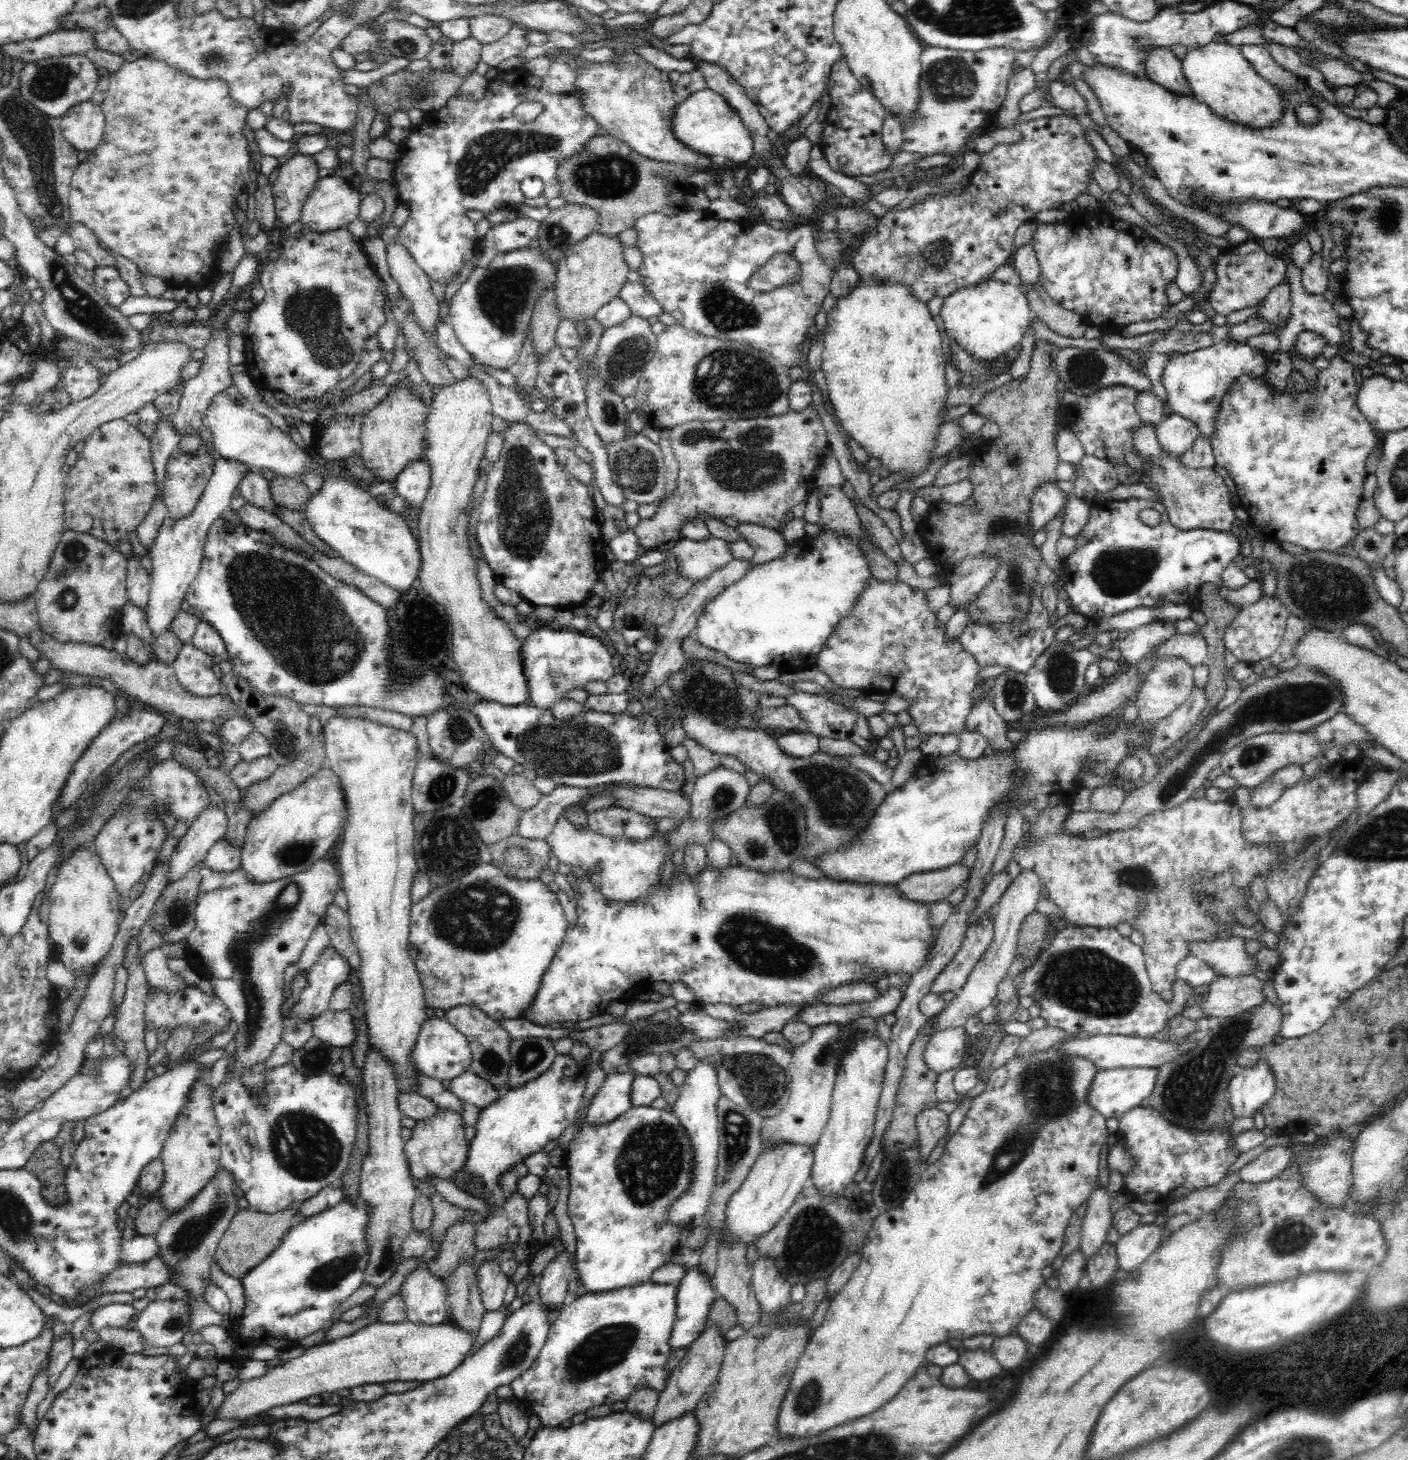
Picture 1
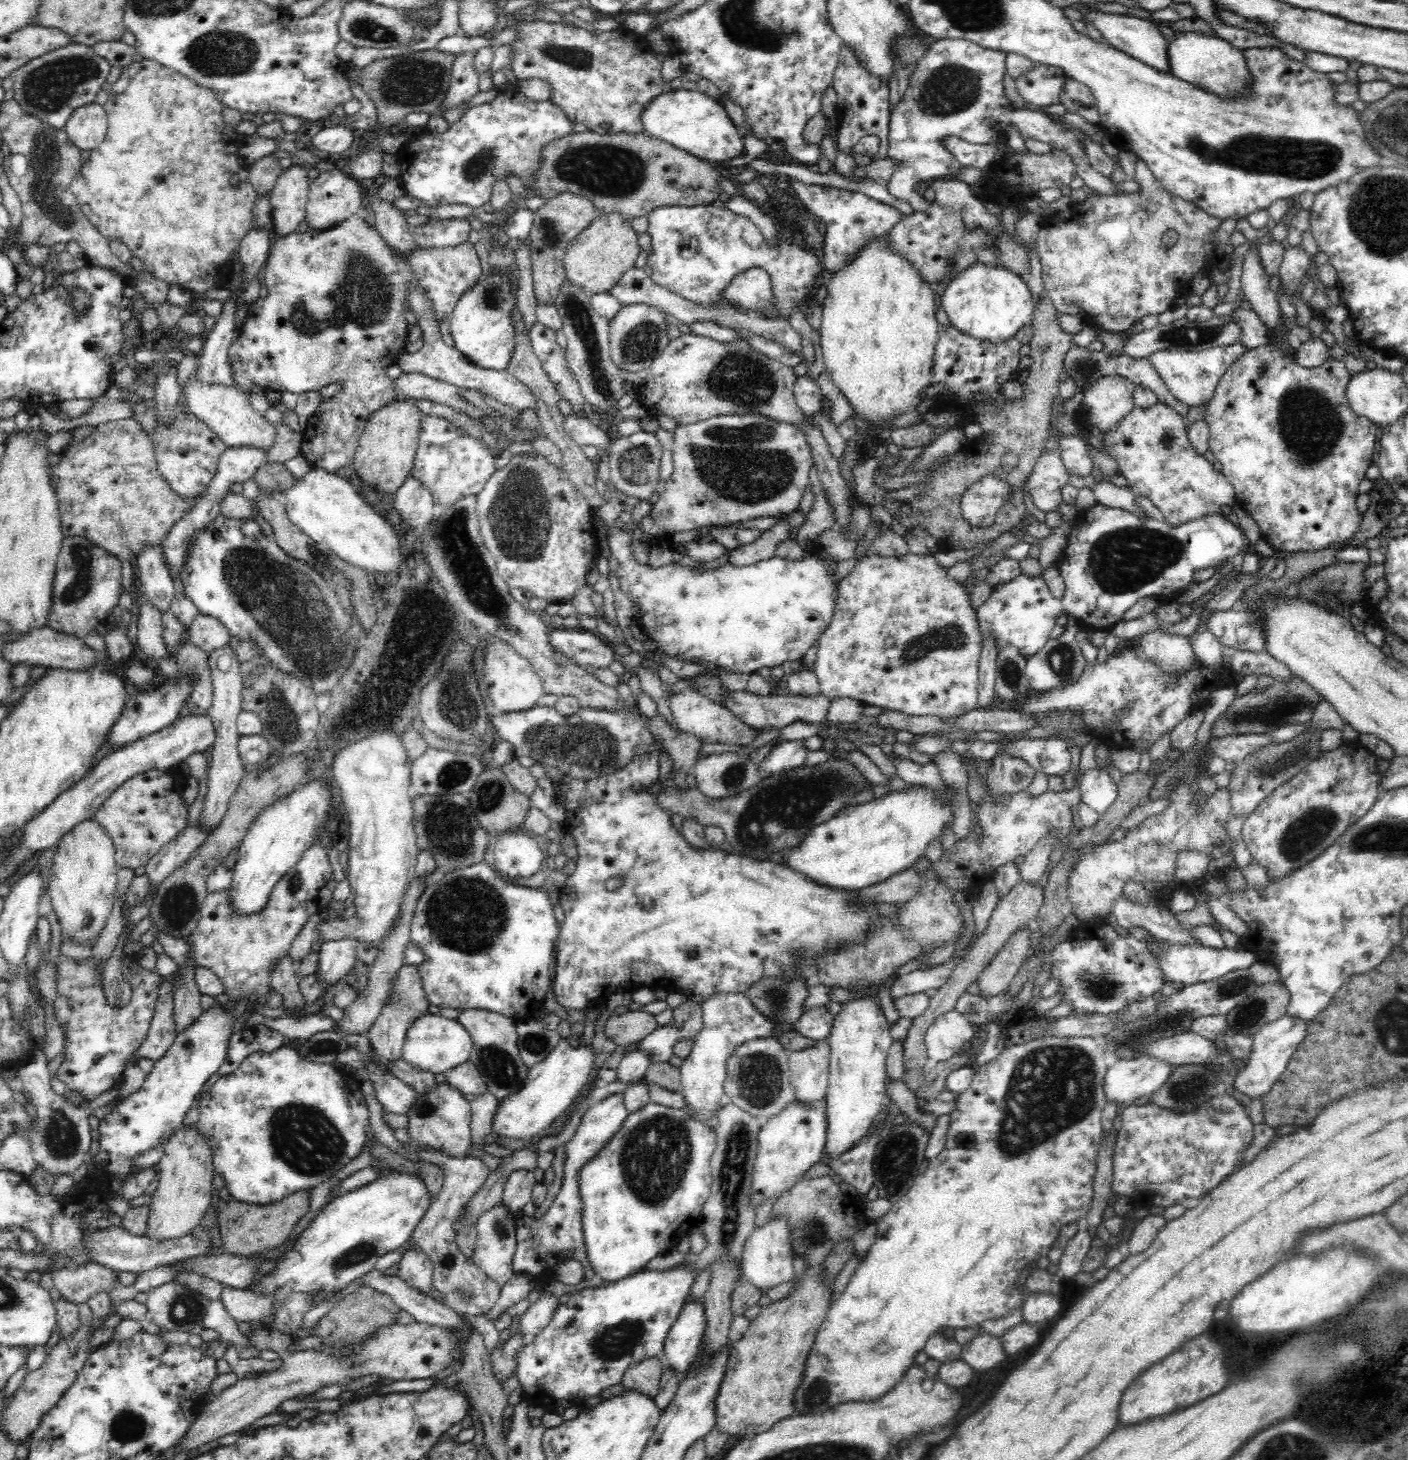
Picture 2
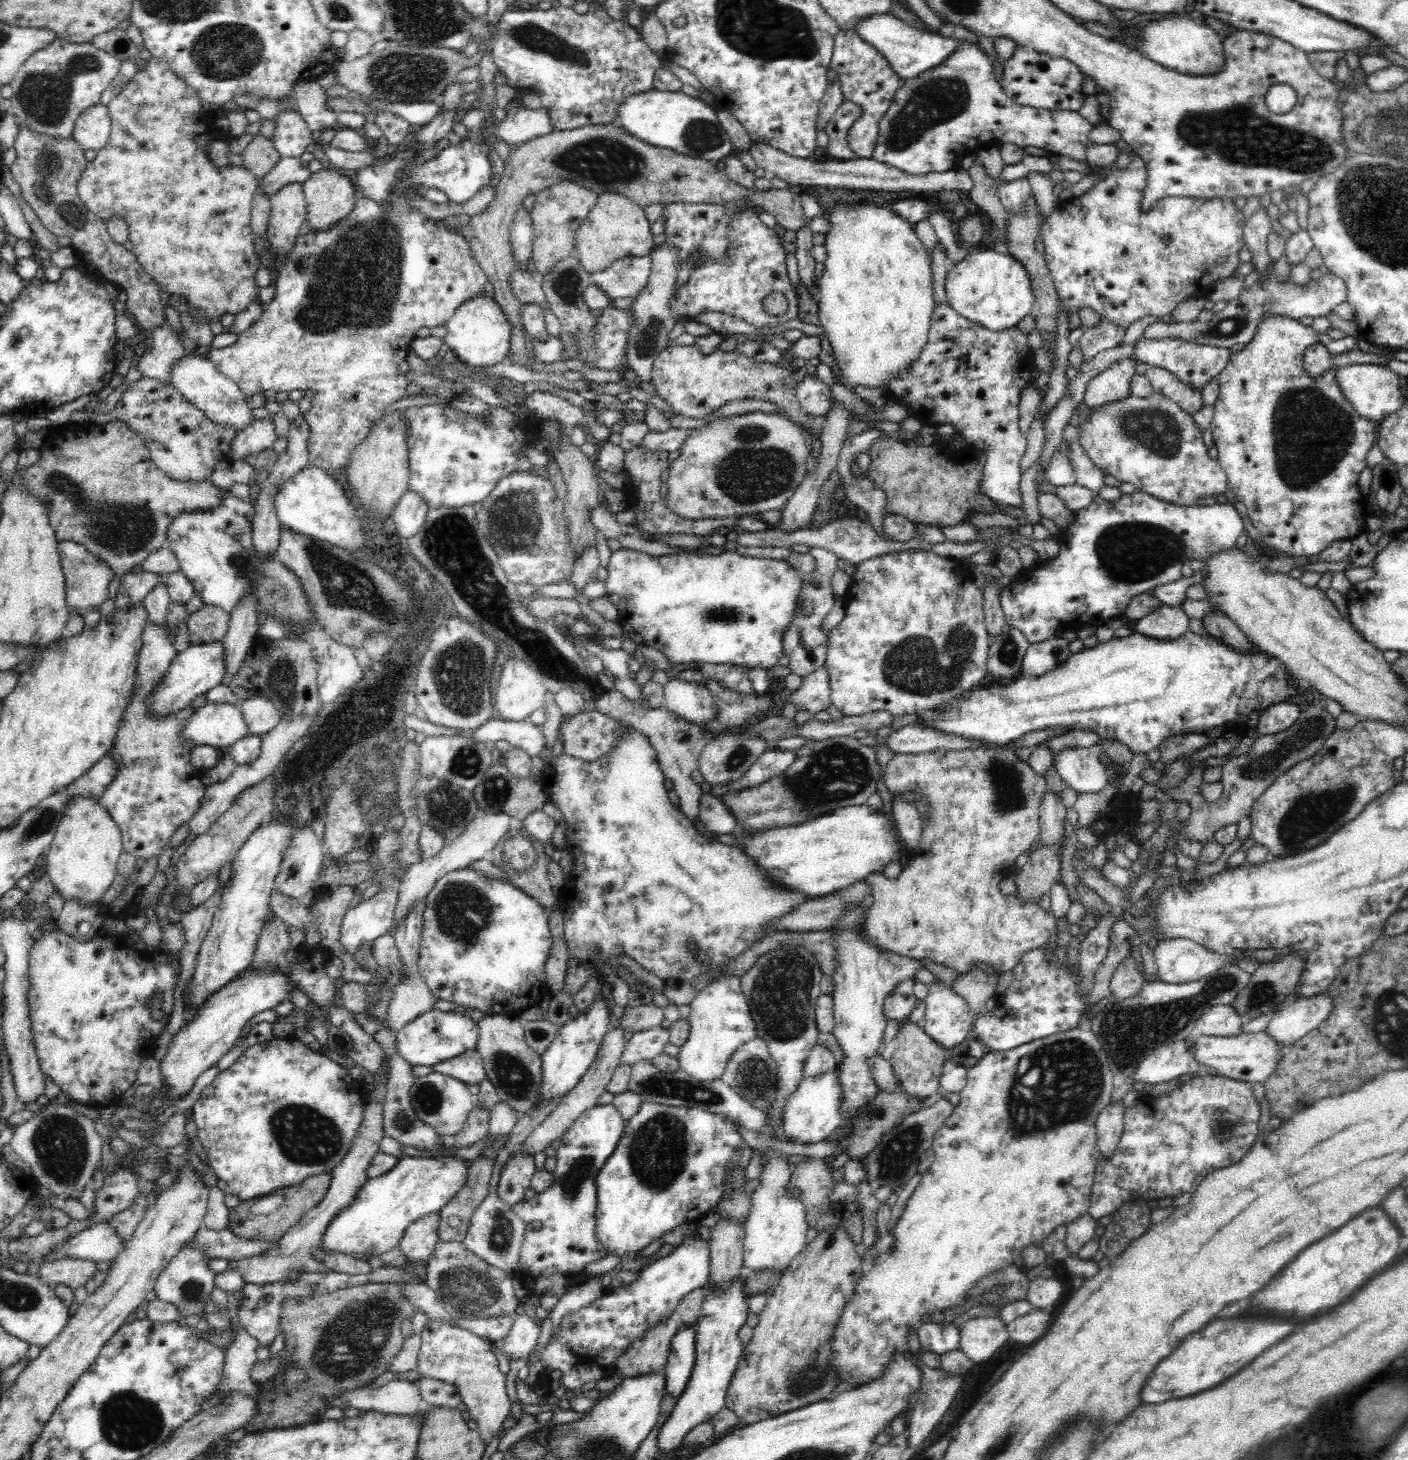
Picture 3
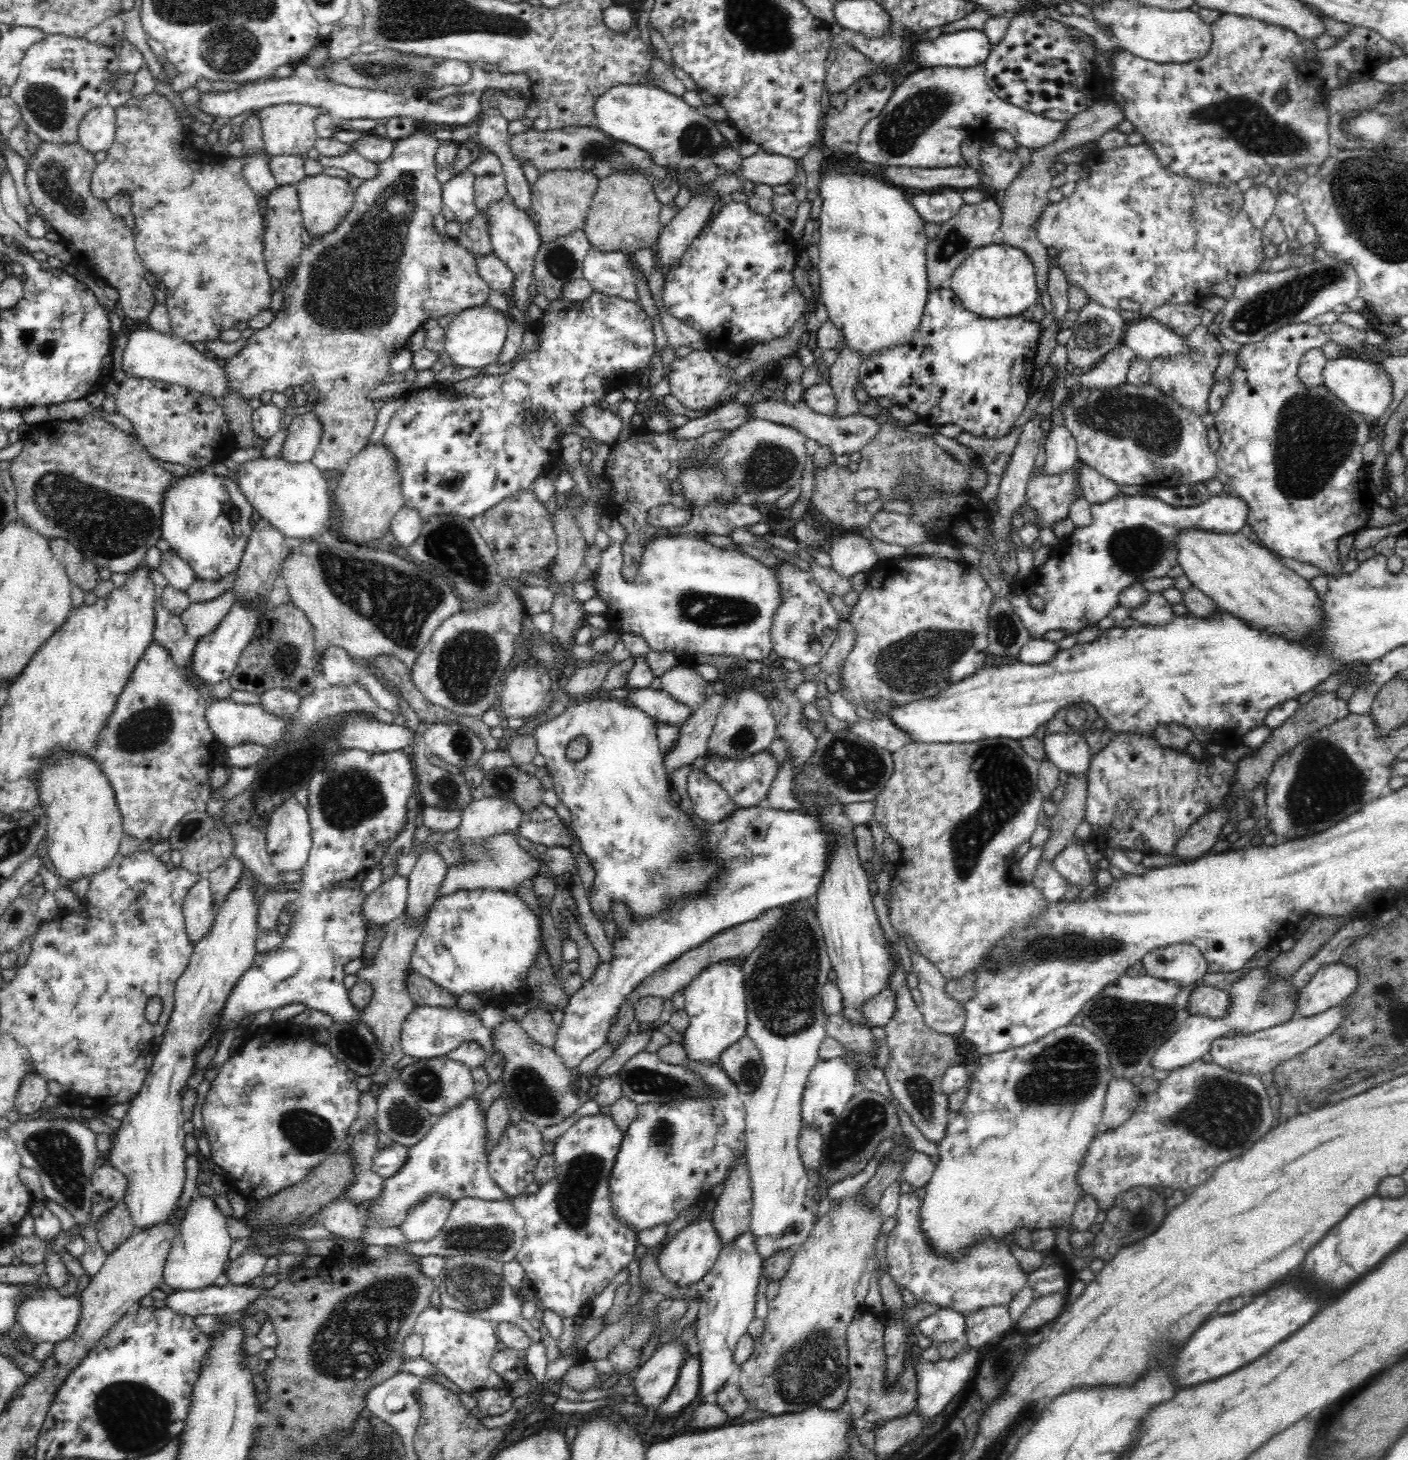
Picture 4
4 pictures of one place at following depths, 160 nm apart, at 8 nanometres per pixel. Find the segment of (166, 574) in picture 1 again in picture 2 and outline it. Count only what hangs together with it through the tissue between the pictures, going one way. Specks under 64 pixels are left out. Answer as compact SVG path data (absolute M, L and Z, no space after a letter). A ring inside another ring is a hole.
M226 447L226 450L219 456L216 474L214 474L206 491L196 498L197 502L186 510L182 518L176 520L170 526L170 530L164 534L164 540L160 542L164 555L164 565L166 565L166 571L168 571L172 582L176 578L180 578L180 574L189 557L189 548L193 545L197 536L203 533L214 519L222 516L221 505L224 502L224 498L232 493L232 484L244 484L248 480L252 480L254 473L265 463L264 459L264 451L250 447Z

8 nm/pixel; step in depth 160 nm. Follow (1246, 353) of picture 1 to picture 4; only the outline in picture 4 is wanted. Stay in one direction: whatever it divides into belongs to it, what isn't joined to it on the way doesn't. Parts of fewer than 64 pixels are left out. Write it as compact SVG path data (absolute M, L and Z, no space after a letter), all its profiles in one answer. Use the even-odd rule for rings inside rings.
M1151 316L1127 324L1123 338L1125 339L1125 346L1133 351L1135 357L1148 363L1156 358L1176 358L1176 356L1186 354L1186 350L1188 350L1184 336L1176 334L1172 329L1158 323Z

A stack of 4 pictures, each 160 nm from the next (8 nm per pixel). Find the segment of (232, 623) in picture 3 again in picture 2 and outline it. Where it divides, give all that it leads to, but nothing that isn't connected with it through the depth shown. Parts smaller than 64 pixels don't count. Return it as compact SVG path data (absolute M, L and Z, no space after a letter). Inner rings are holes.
M230 643L211 652L209 665L211 679L213 680L213 696L207 715L214 725L214 742L212 744L212 762L210 762L210 768L207 770L208 791L203 801L203 810L196 822L205 836L210 836L212 832L218 830L218 826L221 826L230 799L246 772L238 750L240 733L237 731L236 724L238 715L242 711L242 677L240 677L239 671L241 664L236 659L235 645Z

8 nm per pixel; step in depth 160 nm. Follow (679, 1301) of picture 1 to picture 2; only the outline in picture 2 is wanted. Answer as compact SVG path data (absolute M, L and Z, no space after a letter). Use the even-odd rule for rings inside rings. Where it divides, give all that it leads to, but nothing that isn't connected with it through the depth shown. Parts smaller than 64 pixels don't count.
M686 1296L684 1307L670 1328L664 1346L663 1361L676 1373L686 1374L690 1370L689 1363L699 1350L707 1326L705 1314L703 1299Z

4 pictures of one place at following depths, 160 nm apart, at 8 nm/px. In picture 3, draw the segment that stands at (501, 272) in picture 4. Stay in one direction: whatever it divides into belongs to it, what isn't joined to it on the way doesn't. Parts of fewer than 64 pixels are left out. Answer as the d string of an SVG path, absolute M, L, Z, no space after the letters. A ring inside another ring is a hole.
M515 271L512 273L511 287L516 298L527 305L540 305L546 312L550 309L548 297L543 289L543 278L528 271Z

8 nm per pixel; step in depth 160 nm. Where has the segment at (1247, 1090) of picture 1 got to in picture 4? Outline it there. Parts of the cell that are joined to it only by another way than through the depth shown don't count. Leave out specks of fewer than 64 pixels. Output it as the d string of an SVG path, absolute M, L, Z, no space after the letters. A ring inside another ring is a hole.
M1334 963L1333 965L1320 968L1318 974L1314 974L1310 982L1298 992L1298 1000L1294 1002L1292 1019L1313 1017L1333 1009L1354 992L1356 984L1358 984L1358 974L1344 964Z

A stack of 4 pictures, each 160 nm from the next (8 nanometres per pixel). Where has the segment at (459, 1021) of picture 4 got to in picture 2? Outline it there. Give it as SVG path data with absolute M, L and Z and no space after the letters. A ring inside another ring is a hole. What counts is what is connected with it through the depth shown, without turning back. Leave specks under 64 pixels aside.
M425 1013L409 1025L403 1044L402 1059L426 1072L440 1074L469 1060L473 1048L470 1033L456 1019Z

